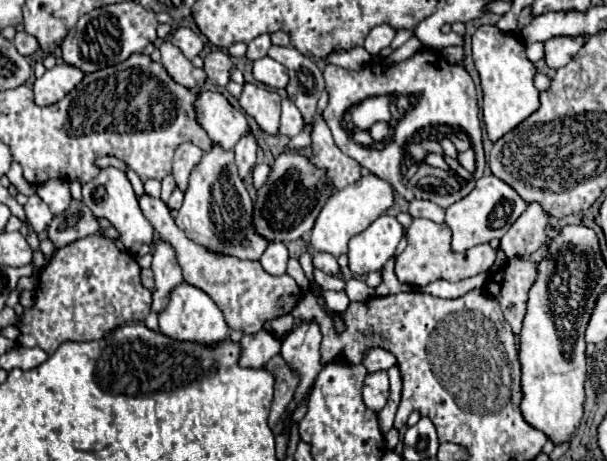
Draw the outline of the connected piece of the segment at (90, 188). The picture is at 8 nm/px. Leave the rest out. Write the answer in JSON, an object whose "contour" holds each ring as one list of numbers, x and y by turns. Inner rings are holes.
{"contour":[[117,167,101,169,91,181,87,181,83,185,83,201,89,203,91,211,97,217,107,219,107,221,111,221,117,227,117,231,121,233,121,241,123,241,123,245,125,245,125,249,129,253,135,253,141,245,149,245,151,243,151,239,153,239,153,227,145,219,145,215,141,213,137,197,133,193,133,187,131,187,127,175,121,169,117,169]]}

